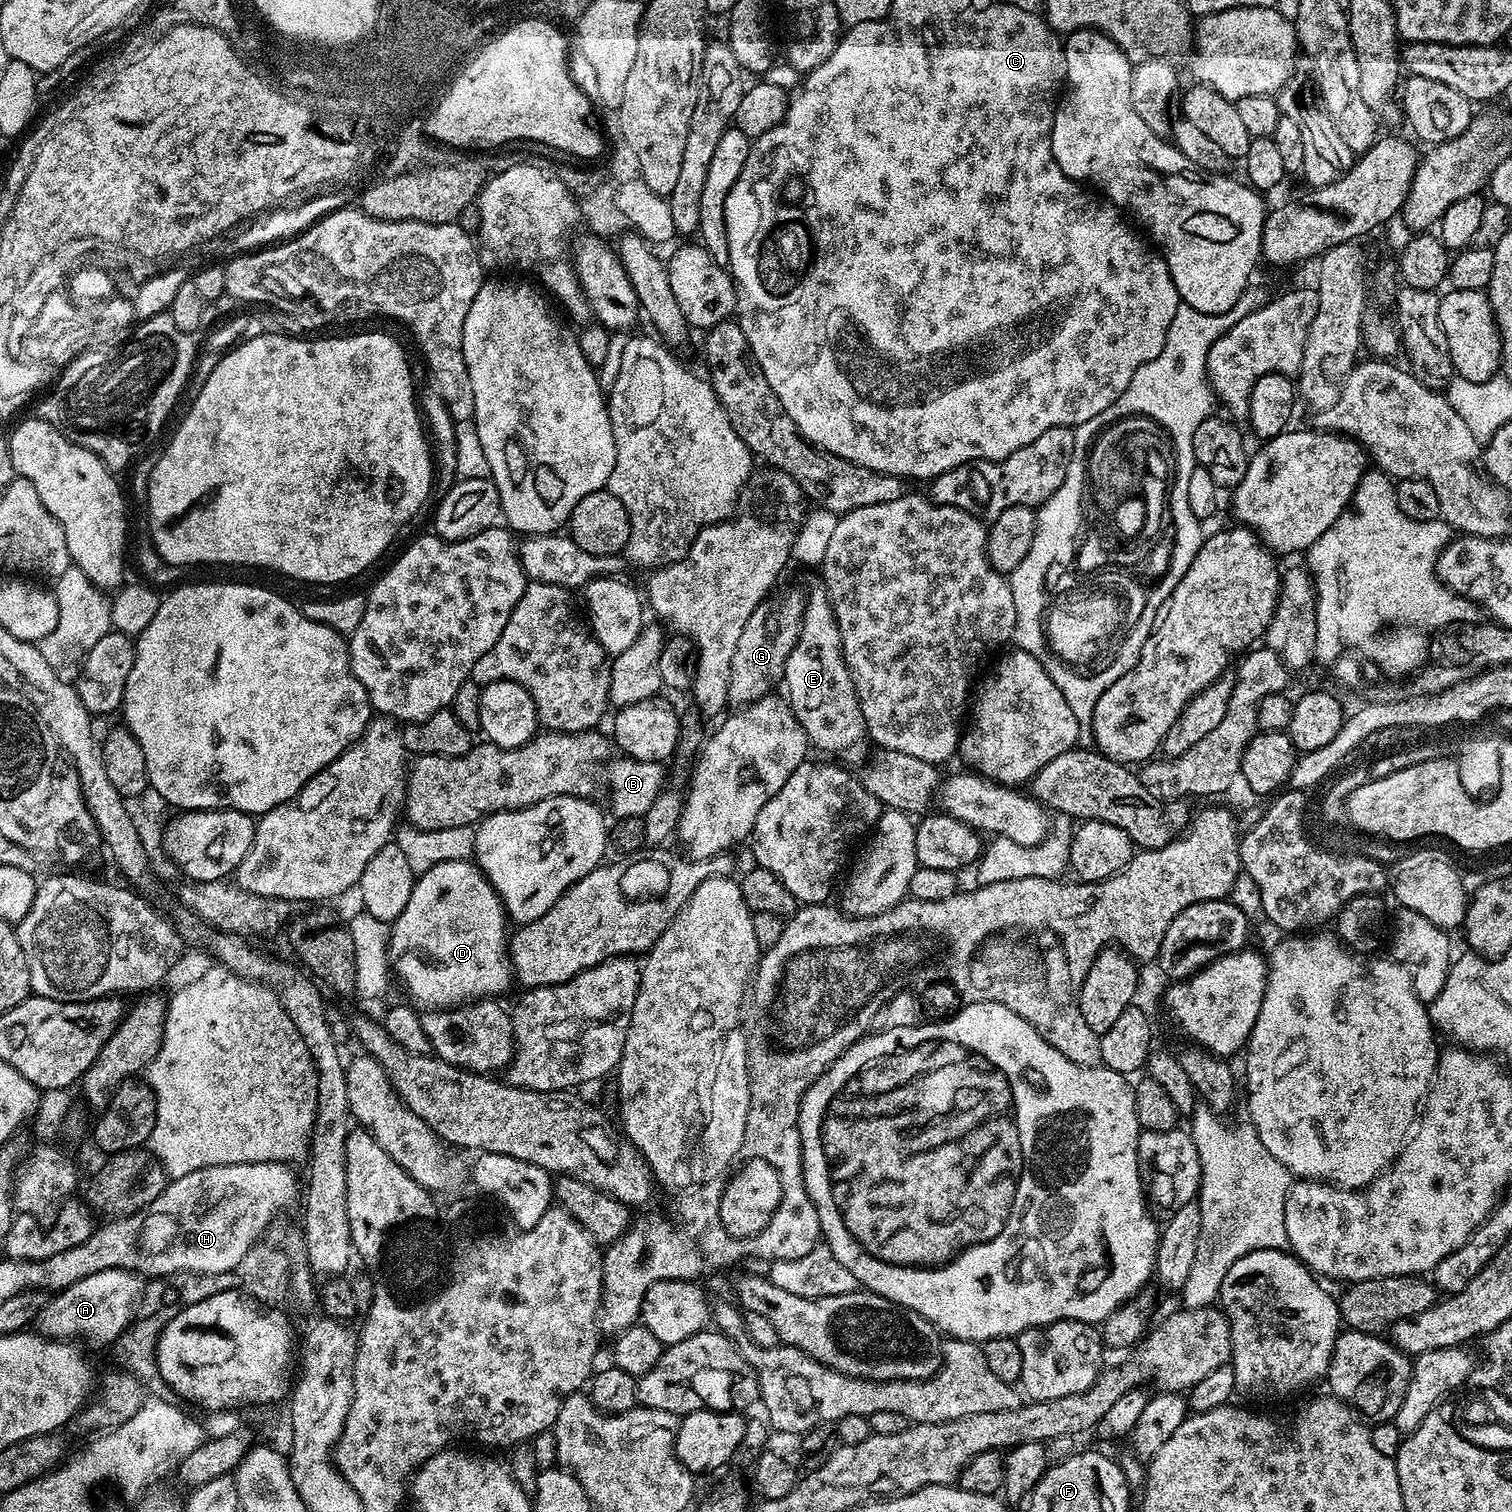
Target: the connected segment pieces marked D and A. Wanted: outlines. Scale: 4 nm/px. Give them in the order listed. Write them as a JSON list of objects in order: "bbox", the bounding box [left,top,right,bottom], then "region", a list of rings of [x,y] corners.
[{"bbox":[388,859,513,1009],"region":[[[471,859],[442,862],[428,872],[419,873],[410,902],[406,902],[406,910],[391,921],[390,927],[388,963],[394,976],[396,971],[397,978],[404,983],[409,996],[407,999],[417,1009],[455,1008],[469,1002],[499,997],[499,992],[513,987],[510,921],[504,911],[504,903]]]},{"bbox":[34,1268,141,1348],"region":[[[115,1268],[90,1274],[90,1278],[82,1278],[69,1288],[63,1288],[45,1303],[34,1321],[35,1331],[41,1336],[47,1336],[49,1340],[72,1342],[77,1339],[75,1336],[81,1336],[96,1348],[103,1344],[111,1345],[137,1315],[141,1291],[141,1277],[134,1272],[123,1272]]]}]

